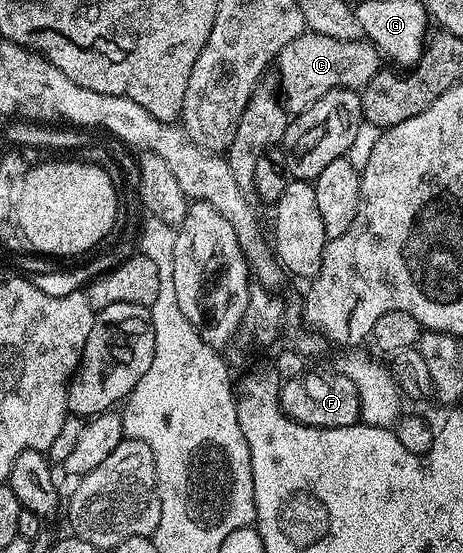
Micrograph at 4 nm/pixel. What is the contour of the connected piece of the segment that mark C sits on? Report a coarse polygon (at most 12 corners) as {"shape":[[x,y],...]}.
{"shape":[[307,30],[282,49],[280,88],[297,114],[365,88],[383,67],[365,38]]}

